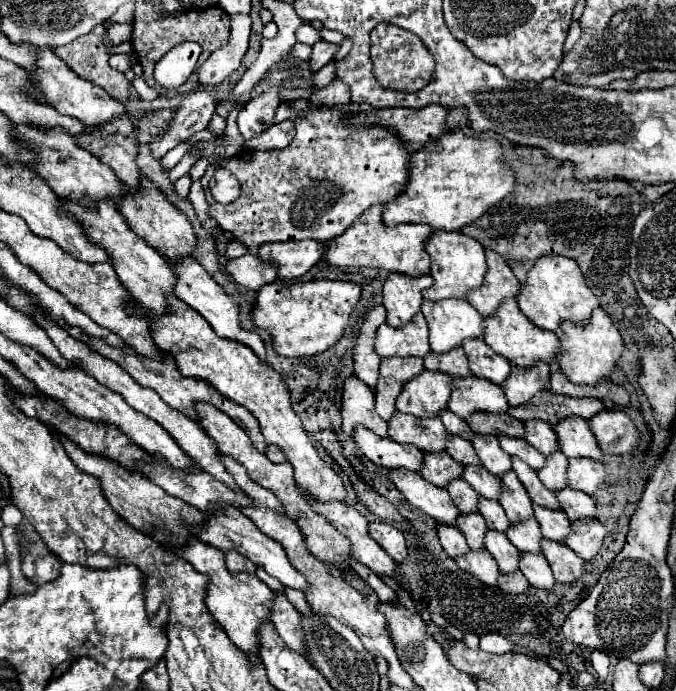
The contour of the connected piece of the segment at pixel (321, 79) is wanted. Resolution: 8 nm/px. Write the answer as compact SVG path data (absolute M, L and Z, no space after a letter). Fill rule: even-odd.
M331 60L327 66L323 66L317 74L313 74L313 86L319 86L319 88L323 88L323 86L327 86L327 84L331 84L333 80L335 80L335 70L337 70L337 62L335 60Z

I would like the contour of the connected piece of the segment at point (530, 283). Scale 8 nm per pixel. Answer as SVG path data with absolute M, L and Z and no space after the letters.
M543 256L537 264L527 272L527 282L521 286L521 294L517 298L521 312L541 330L557 332L561 322L573 322L577 326L587 326L593 310L599 308L599 298L587 288L585 278L575 260L565 256Z

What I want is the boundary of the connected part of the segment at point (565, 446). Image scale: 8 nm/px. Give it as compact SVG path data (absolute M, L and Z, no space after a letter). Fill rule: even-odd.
M567 418L567 422L559 422L553 426L561 444L561 452L567 458L591 458L603 462L603 452L591 434L589 422L579 422L579 418Z

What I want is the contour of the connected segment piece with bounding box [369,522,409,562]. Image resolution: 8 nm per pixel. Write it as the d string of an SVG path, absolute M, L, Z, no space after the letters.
M371 522L369 524L369 534L379 542L379 546L383 546L391 558L395 558L397 562L403 562L409 554L409 548L407 548L407 540L405 536L391 524L385 524L385 522Z

